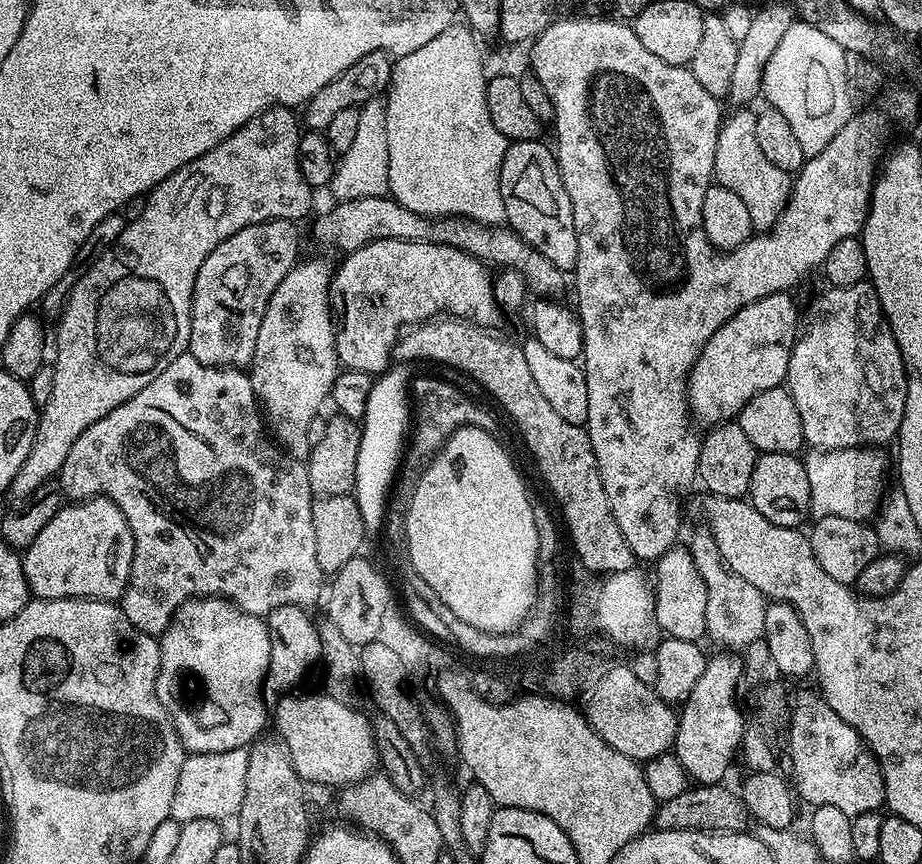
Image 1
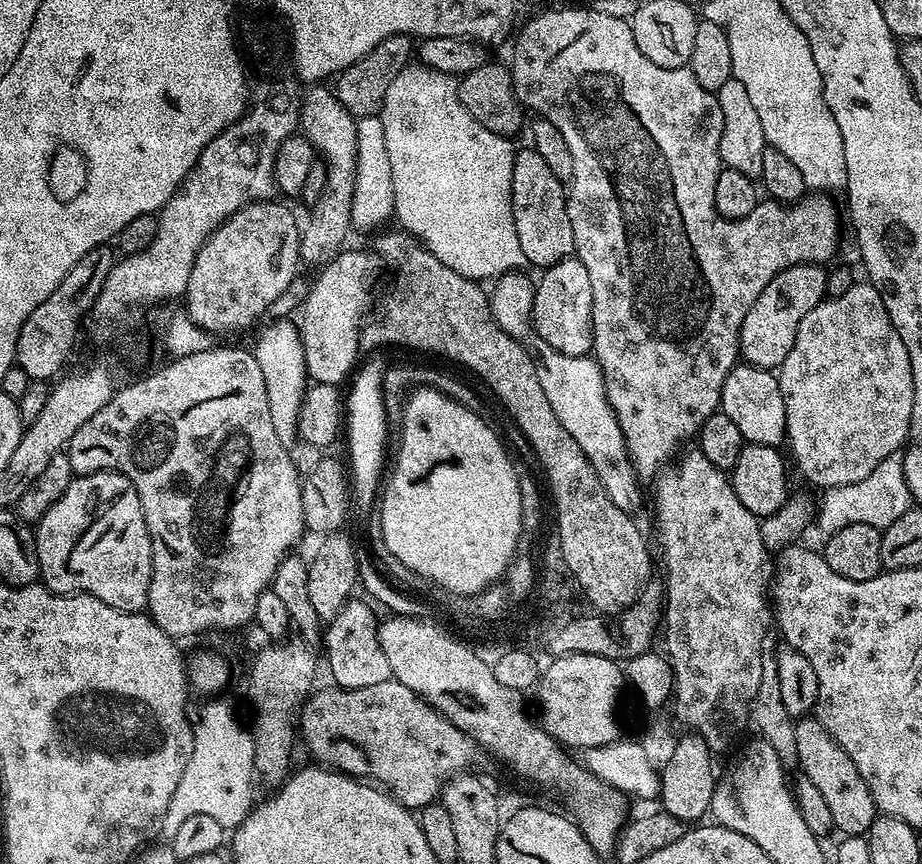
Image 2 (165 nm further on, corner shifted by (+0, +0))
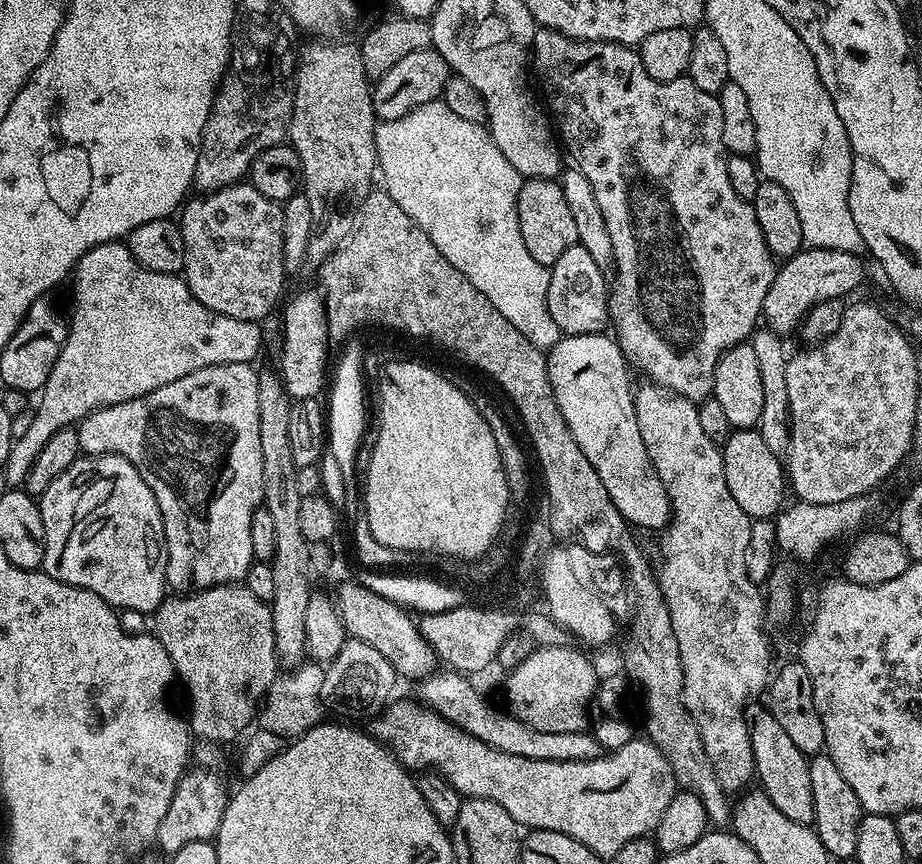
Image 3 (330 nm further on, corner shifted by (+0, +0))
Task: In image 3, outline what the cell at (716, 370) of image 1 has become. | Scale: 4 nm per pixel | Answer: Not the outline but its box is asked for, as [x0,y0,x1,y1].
[762,247,864,334]

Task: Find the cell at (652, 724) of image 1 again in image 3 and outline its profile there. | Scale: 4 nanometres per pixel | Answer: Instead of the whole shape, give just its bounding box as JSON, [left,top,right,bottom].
[504,646,598,734]

